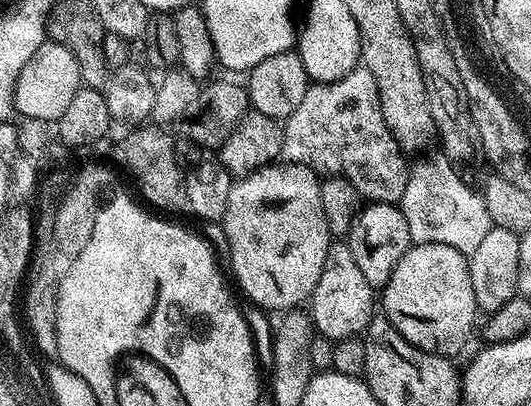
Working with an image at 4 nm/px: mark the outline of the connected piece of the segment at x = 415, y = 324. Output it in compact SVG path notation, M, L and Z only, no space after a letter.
M443 244L411 246L404 254L404 258L396 262L396 270L392 270L392 278L388 278L386 287L381 289L380 308L392 322L392 326L412 346L437 356L454 358L454 355L469 342L470 335L474 332L474 319L480 316L476 294L472 290L468 257L460 254L460 250L452 250L452 246Z

